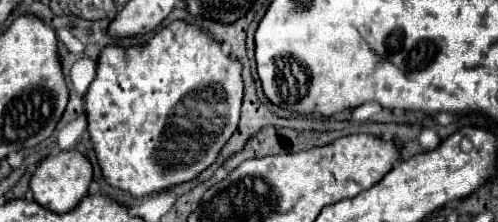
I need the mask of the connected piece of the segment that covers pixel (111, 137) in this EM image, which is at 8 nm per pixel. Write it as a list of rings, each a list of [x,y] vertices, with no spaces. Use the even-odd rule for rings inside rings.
[[[175,20],[169,26],[161,28],[149,42],[145,42],[143,46],[131,46],[131,48],[121,48],[121,46],[107,46],[101,50],[99,58],[97,58],[97,74],[95,80],[91,82],[87,94],[85,94],[85,116],[87,116],[87,130],[89,130],[89,140],[93,144],[97,162],[101,166],[101,176],[103,180],[113,186],[119,188],[127,194],[131,194],[133,198],[143,198],[149,196],[153,192],[161,192],[167,190],[169,186],[177,186],[183,182],[189,182],[193,178],[197,178],[205,168],[209,168],[215,158],[219,156],[221,148],[227,144],[227,140],[233,136],[233,132],[237,130],[239,124],[239,110],[241,110],[241,100],[243,100],[243,78],[241,78],[241,62],[227,56],[221,50],[221,44],[213,38],[207,36],[205,32],[201,32],[199,28]]]

